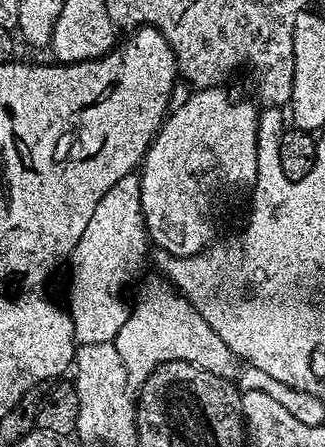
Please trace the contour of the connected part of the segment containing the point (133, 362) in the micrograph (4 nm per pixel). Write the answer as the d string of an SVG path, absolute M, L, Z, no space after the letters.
M166 279L147 280L143 285L140 283L139 301L134 301L133 307L127 313L125 326L115 335L114 345L117 354L121 354L121 362L125 366L127 383L131 386L142 386L153 374L155 368L160 368L172 360L179 360L182 364L195 364L201 370L205 370L214 376L220 376L222 380L234 381L241 371L241 361L238 356L234 356L225 342L217 338L217 334L201 318L199 311L188 302L168 283Z

